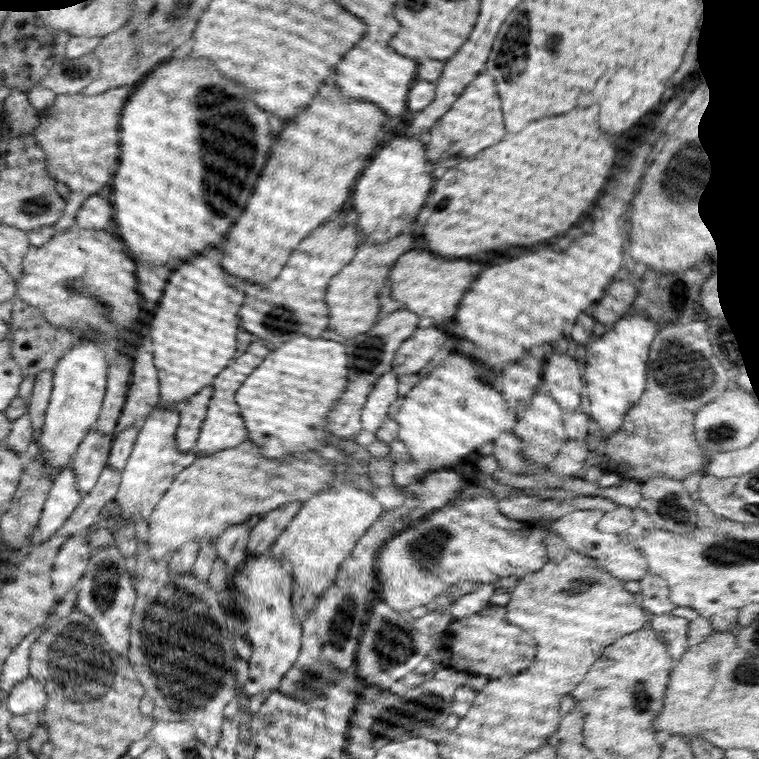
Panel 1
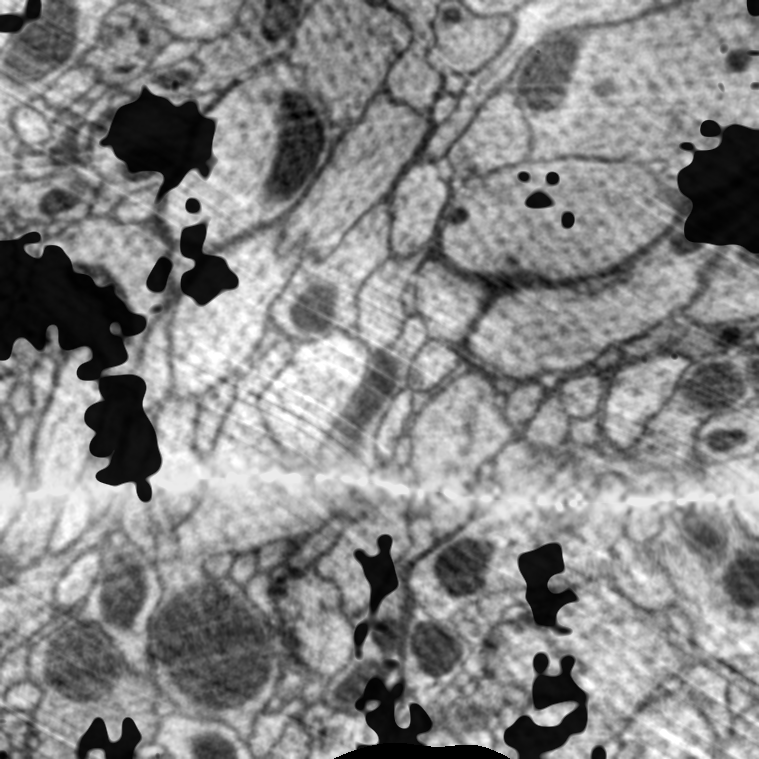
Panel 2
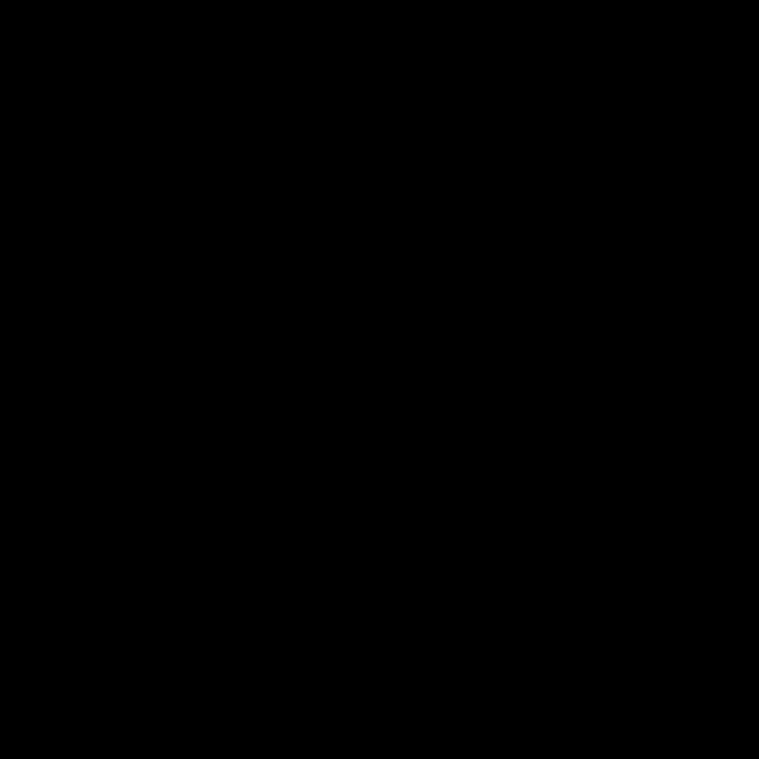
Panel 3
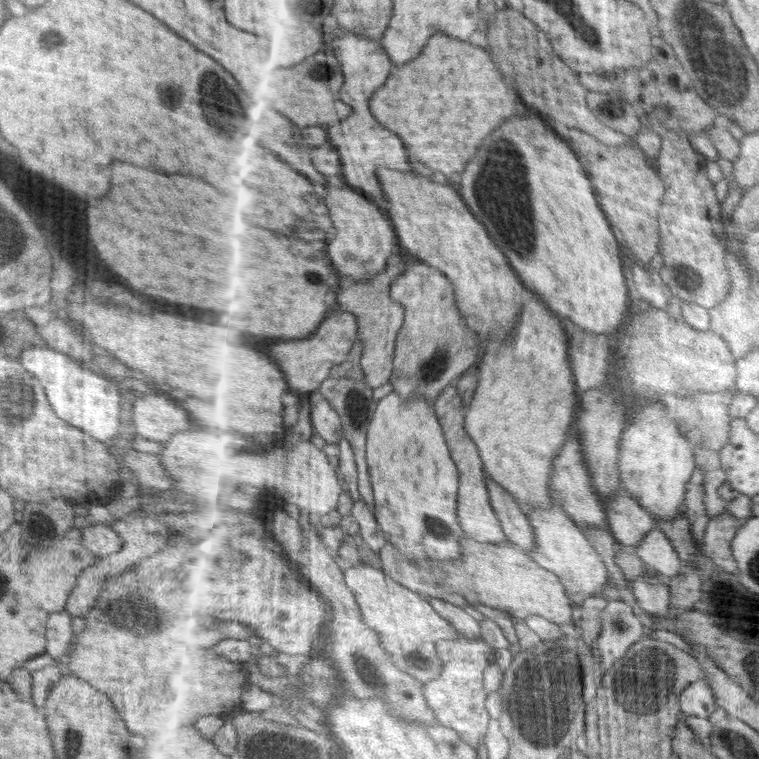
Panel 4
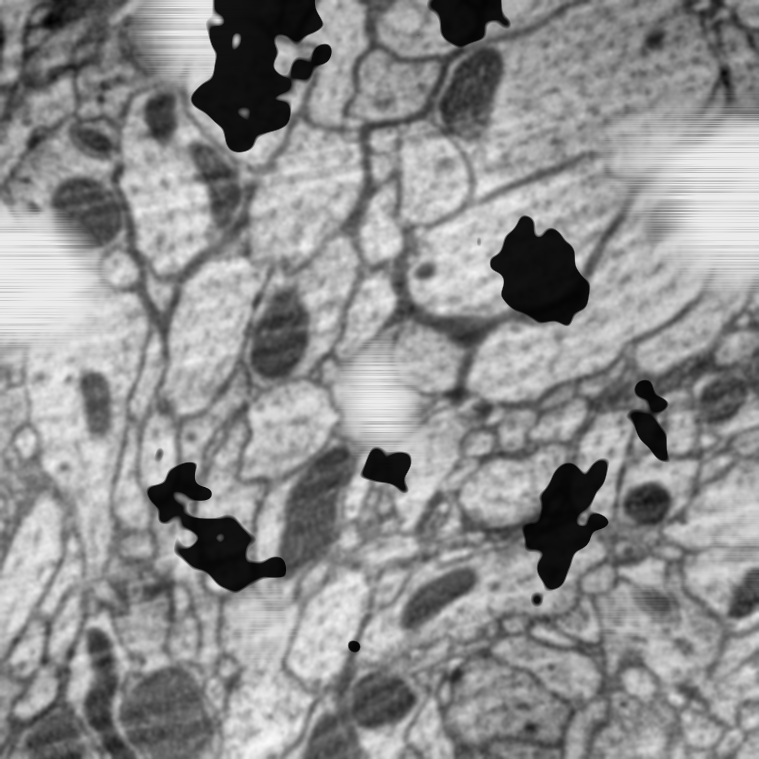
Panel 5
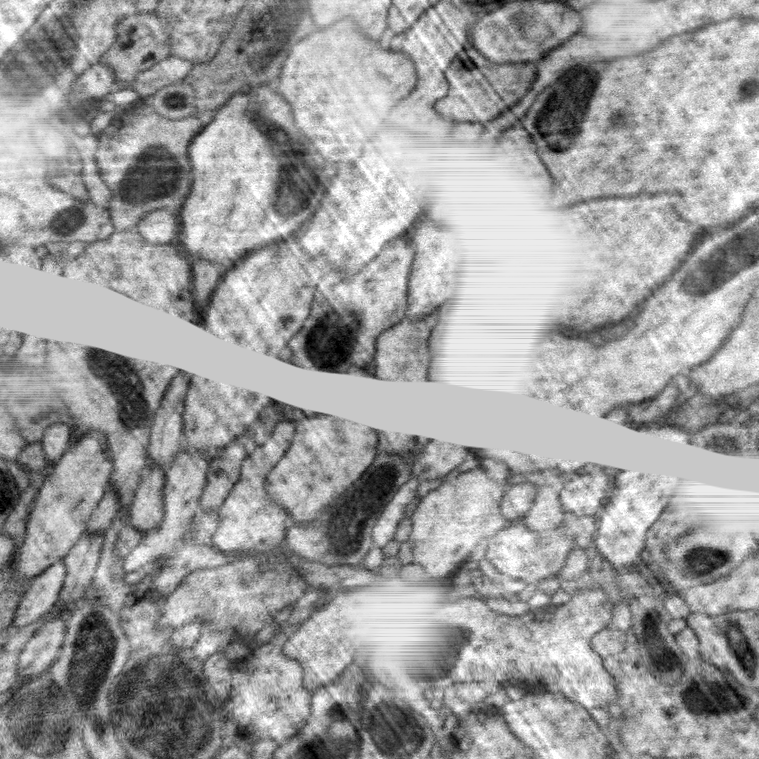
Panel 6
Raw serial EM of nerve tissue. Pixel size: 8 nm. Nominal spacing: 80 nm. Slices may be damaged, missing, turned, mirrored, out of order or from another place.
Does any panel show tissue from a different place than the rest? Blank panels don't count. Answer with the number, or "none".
none

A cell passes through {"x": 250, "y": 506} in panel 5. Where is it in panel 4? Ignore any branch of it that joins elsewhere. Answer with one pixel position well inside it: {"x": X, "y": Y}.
{"x": 479, "y": 524}

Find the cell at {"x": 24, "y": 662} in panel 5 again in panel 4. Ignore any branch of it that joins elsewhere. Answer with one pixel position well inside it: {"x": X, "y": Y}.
{"x": 654, "y": 550}

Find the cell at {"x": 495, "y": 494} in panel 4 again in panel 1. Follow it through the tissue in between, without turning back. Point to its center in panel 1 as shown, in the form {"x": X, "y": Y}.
{"x": 194, "y": 409}

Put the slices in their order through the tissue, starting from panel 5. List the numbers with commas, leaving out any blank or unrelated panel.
5, 6, 2, 1, 4

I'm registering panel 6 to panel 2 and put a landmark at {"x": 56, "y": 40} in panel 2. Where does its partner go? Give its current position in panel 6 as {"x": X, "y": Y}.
{"x": 63, "y": 44}

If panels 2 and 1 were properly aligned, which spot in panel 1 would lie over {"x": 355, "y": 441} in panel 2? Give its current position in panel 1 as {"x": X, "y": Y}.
{"x": 340, "y": 420}

